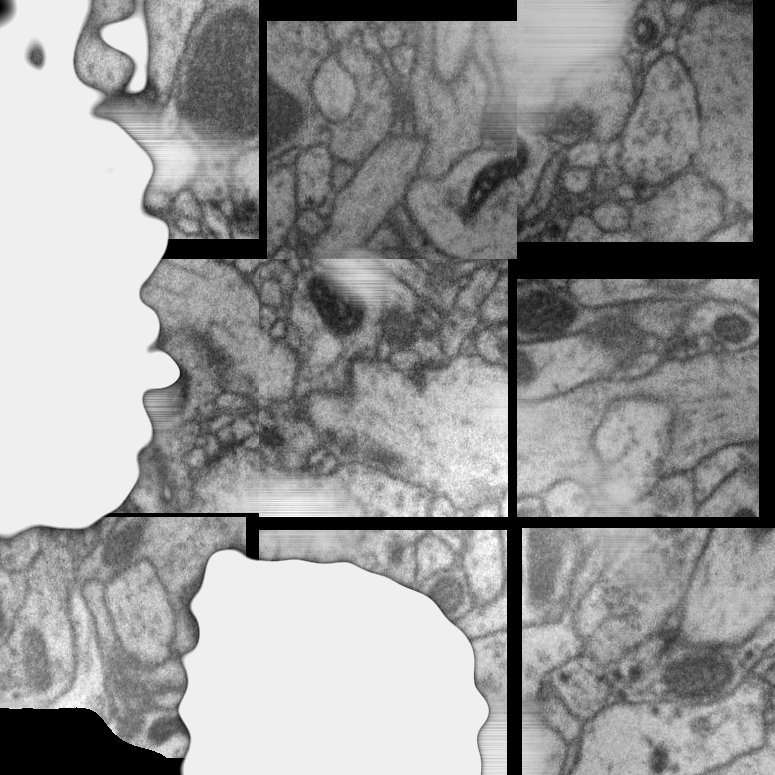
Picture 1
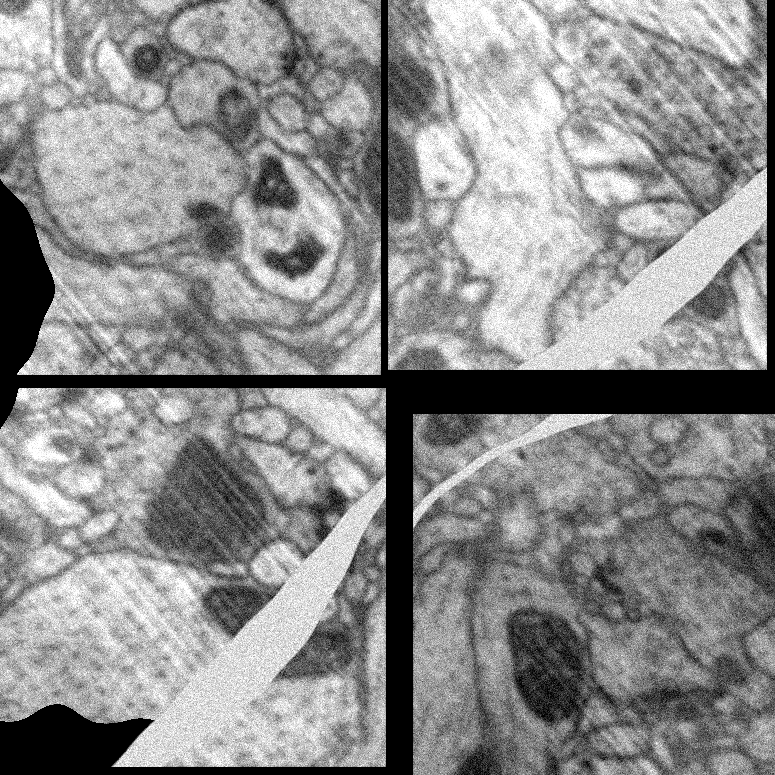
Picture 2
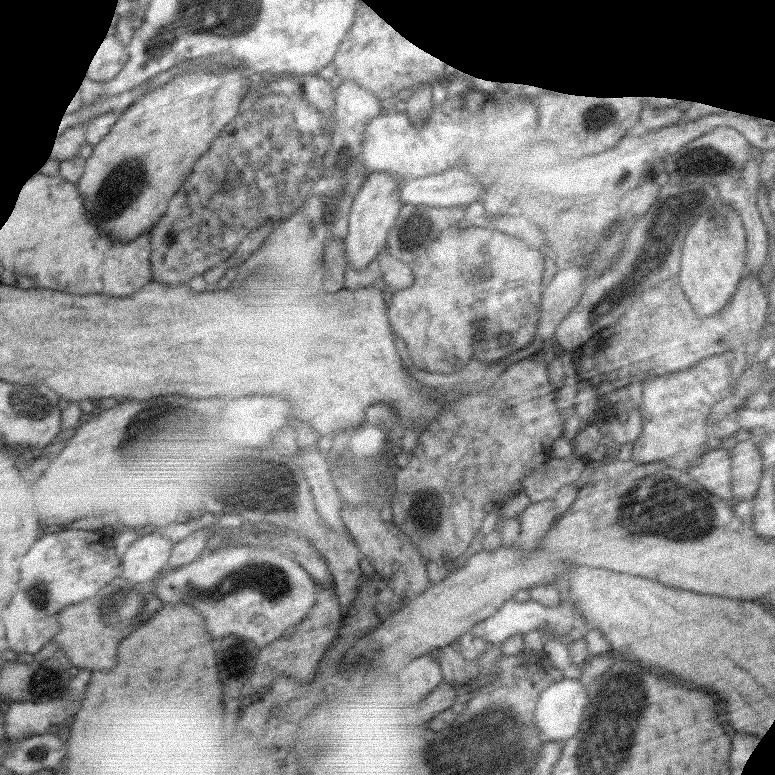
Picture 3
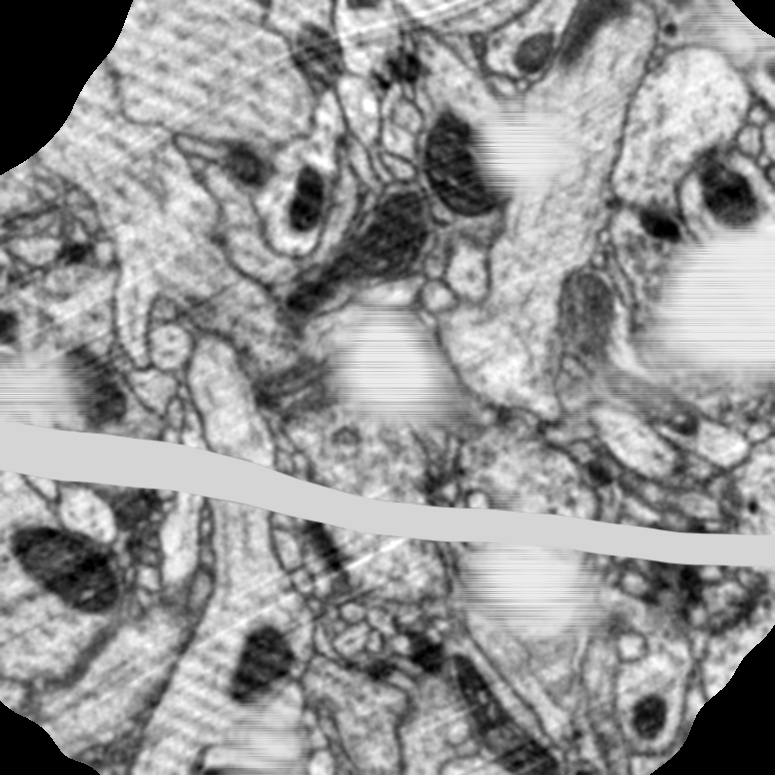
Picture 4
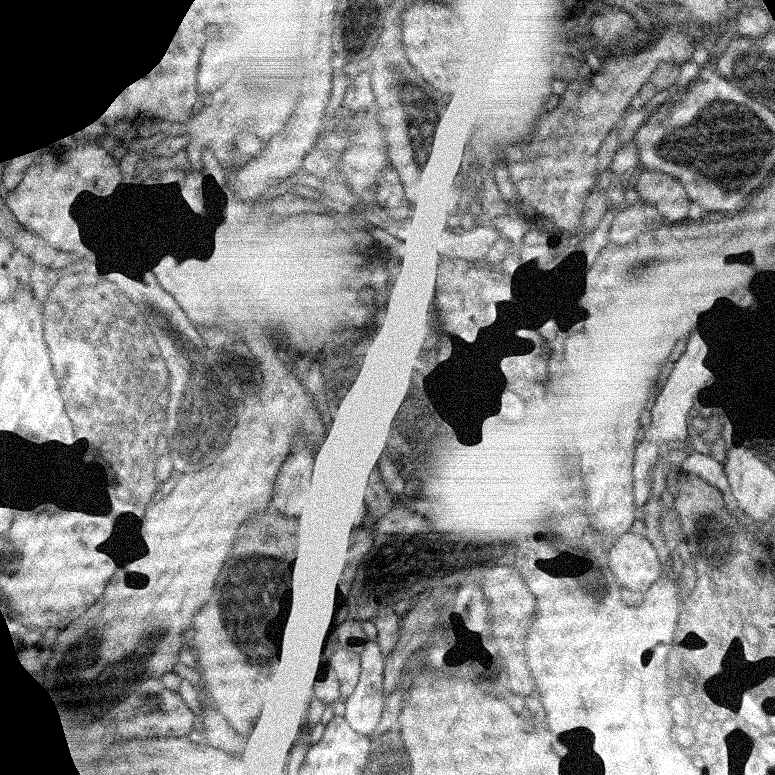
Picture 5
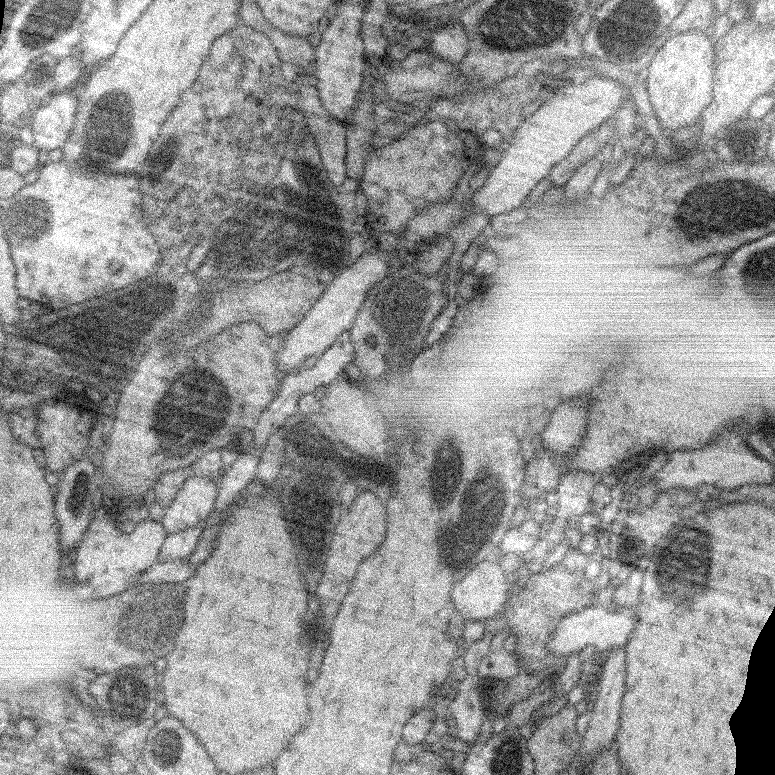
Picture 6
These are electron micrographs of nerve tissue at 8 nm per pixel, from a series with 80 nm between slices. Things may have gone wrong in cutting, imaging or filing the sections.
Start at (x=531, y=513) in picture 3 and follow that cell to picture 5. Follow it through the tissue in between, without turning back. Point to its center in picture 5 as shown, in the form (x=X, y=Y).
(x=578, y=347)

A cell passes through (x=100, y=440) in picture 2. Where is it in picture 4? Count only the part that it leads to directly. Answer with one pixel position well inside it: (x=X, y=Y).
(x=67, y=371)

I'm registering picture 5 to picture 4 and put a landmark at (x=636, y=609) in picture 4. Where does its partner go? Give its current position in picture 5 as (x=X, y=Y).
(x=239, y=171)

